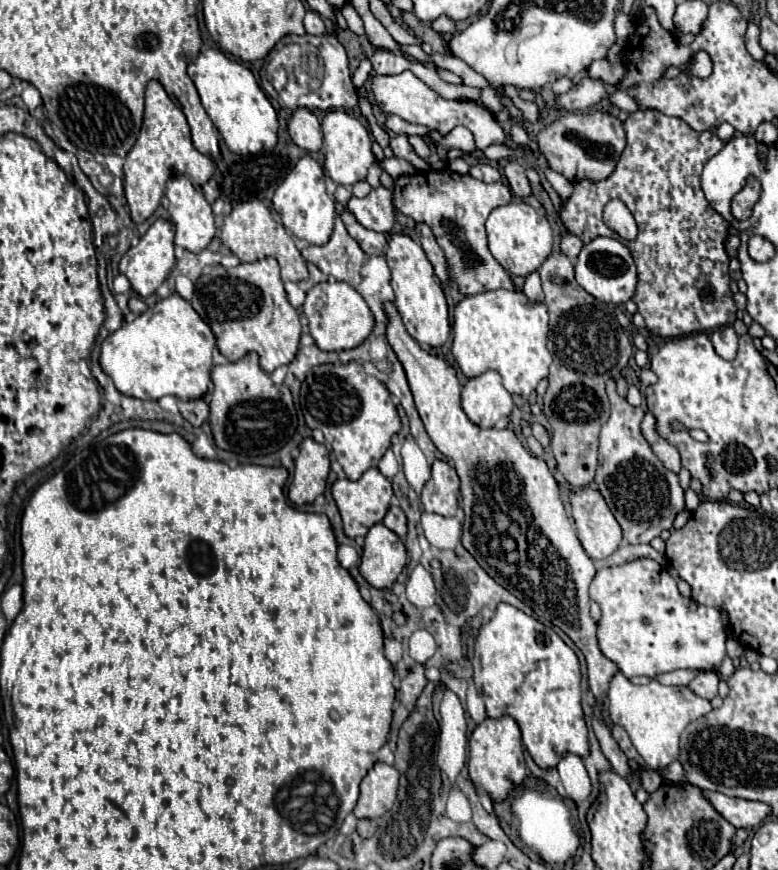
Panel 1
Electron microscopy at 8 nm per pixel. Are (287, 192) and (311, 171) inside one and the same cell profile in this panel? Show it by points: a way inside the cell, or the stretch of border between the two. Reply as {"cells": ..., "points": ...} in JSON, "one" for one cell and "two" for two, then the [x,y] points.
{"cells":"one","points":[[299,180]]}

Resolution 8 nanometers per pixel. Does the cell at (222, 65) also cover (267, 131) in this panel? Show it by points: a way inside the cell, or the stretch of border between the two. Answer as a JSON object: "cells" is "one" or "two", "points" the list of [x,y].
{"cells":"one","points":[[246,99],[263,133]]}

